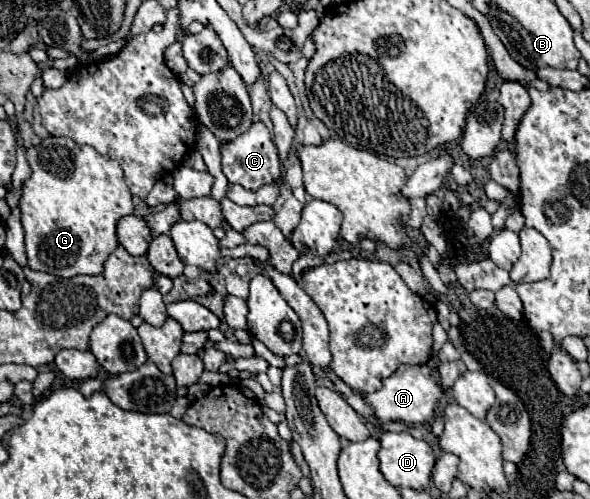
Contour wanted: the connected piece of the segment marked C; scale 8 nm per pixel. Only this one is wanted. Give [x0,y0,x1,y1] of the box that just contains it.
[221,122,281,192]

